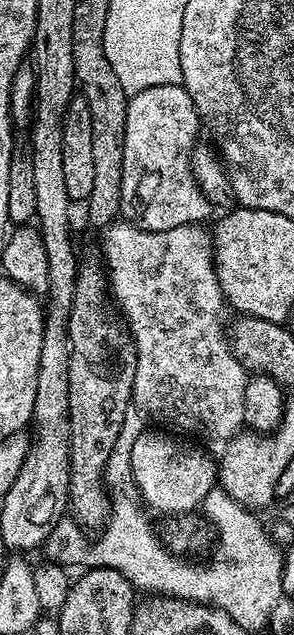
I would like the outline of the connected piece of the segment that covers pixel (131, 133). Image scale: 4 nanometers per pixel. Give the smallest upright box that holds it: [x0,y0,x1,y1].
[121,83,213,231]

